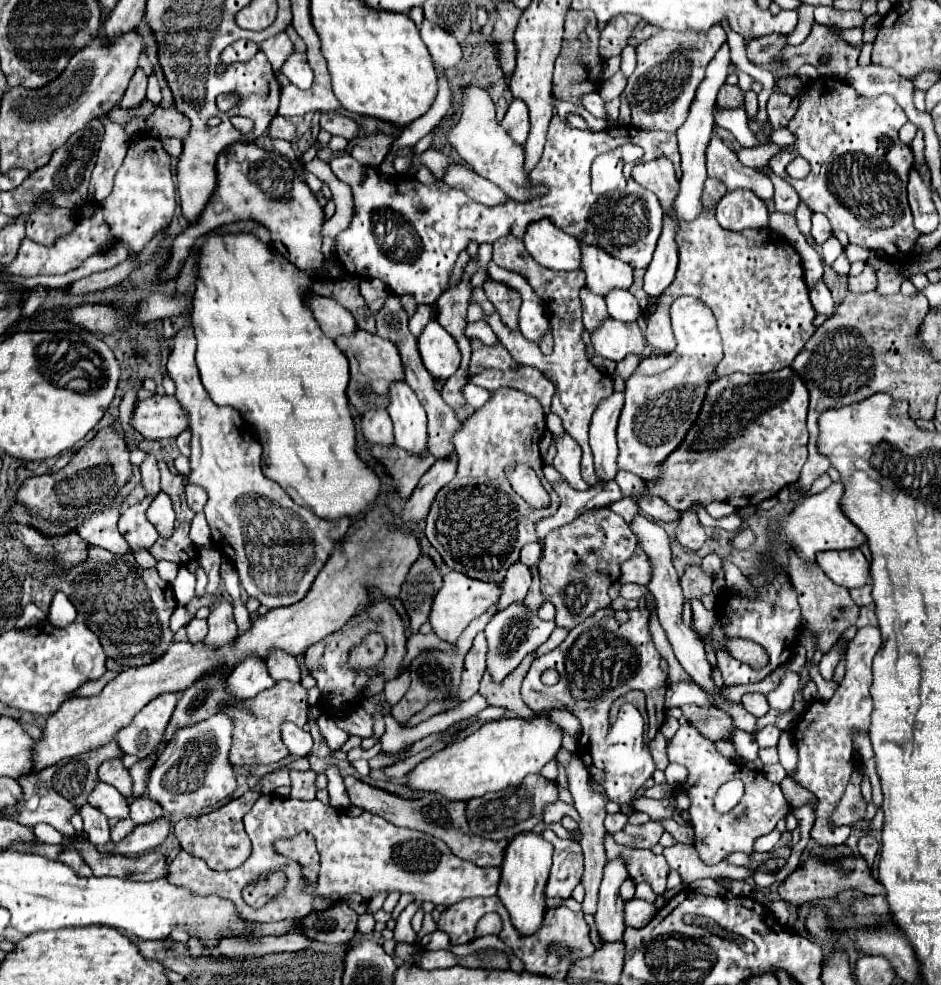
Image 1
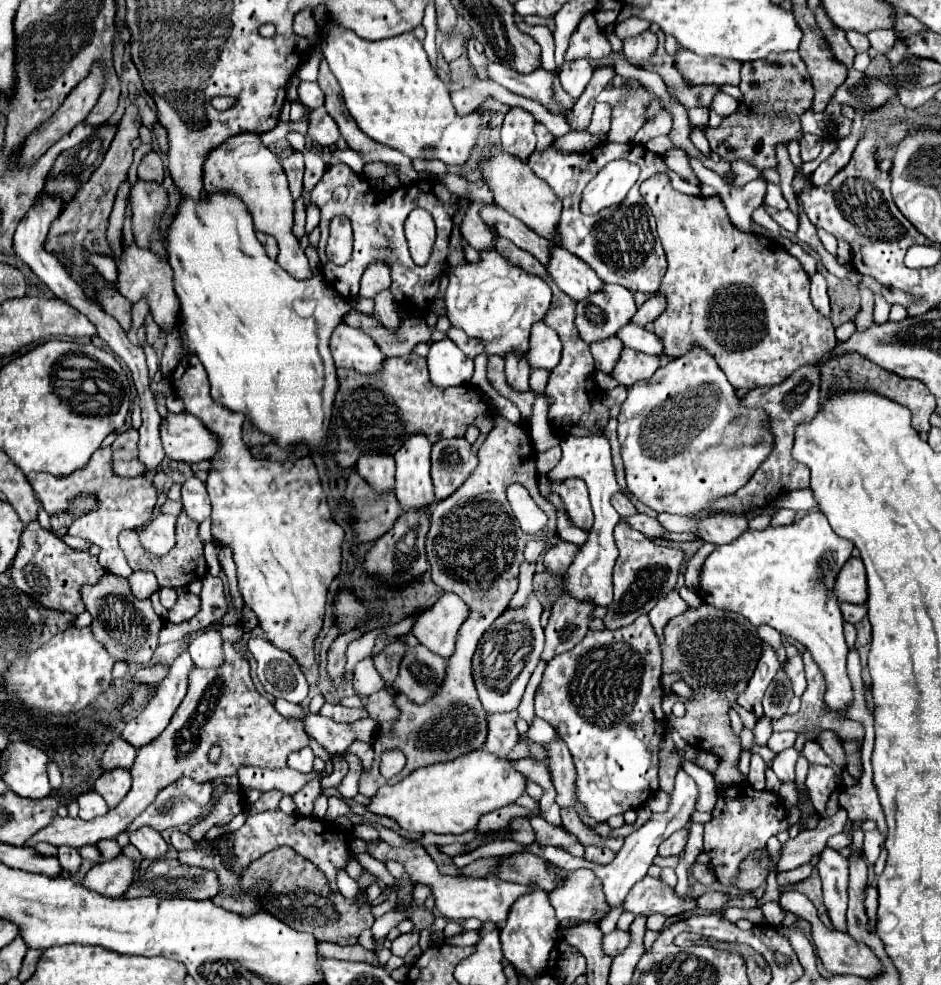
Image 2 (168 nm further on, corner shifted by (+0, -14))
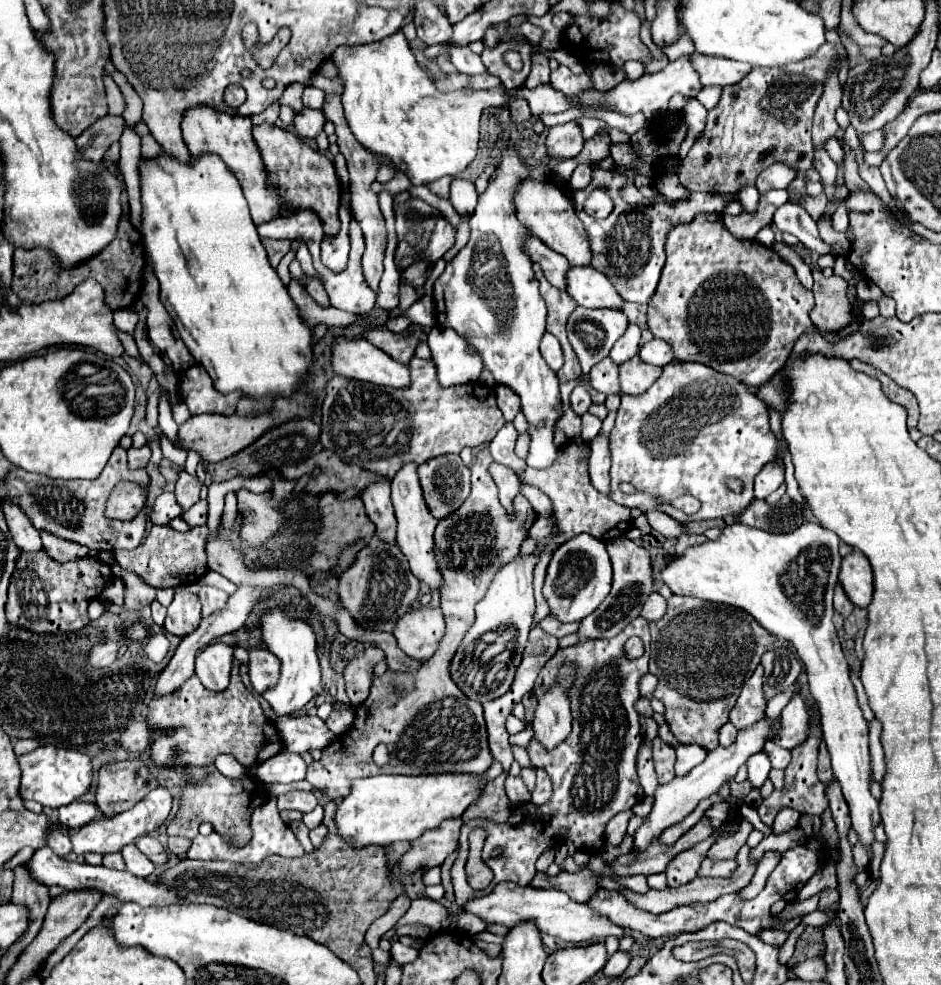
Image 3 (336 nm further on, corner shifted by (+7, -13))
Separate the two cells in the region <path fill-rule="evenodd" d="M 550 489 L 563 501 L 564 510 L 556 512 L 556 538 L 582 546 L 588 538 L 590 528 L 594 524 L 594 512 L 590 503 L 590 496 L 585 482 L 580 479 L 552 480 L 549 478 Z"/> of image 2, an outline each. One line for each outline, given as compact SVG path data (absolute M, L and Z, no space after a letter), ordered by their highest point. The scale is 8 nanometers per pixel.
M549 478L550 489L563 501L564 511L570 522L589 533L594 524L594 512L585 482L580 479L552 480Z
M555 509L555 512L556 538L563 540L563 542L579 545L579 547L585 544L585 541L588 538L588 532L577 529L577 527L570 522L570 519L564 510Z

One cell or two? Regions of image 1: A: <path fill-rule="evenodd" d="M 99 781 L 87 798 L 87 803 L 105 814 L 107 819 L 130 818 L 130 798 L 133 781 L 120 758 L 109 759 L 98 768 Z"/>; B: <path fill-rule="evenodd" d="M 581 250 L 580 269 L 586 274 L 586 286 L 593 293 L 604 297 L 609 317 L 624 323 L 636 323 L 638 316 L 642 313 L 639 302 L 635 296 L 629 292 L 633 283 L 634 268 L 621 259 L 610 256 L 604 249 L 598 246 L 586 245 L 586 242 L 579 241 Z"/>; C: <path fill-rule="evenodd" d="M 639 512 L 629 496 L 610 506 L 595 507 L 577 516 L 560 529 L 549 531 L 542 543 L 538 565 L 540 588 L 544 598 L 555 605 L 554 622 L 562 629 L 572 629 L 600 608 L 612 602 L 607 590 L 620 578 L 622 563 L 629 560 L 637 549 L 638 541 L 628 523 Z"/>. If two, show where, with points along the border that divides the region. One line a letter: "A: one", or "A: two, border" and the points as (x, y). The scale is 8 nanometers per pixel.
A: two, border (100, 781), (113, 785), (129, 799)
B: two, border (628, 289), (612, 288), (604, 297)
C: two, border (608, 508), (618, 514), (628, 522)

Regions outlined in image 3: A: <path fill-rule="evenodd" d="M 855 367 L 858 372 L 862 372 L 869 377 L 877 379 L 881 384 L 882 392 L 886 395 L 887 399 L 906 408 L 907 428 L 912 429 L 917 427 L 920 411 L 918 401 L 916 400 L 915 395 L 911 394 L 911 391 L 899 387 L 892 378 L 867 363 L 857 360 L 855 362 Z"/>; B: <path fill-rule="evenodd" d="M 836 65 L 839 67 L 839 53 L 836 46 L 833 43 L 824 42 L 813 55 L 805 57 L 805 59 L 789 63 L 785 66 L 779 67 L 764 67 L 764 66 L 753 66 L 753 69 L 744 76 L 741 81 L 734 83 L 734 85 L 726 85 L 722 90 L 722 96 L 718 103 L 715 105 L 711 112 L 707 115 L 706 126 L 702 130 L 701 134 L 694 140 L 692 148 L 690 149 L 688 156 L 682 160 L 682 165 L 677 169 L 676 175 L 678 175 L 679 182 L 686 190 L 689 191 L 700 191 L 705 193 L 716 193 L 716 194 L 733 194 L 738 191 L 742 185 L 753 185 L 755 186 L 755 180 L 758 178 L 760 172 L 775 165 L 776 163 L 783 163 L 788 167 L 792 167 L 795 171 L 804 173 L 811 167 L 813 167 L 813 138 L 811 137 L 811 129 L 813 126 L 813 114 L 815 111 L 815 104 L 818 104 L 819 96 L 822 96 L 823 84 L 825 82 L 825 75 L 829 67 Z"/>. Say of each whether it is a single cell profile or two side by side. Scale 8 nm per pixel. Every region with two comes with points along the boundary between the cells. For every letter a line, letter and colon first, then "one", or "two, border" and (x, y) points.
A: one
B: one

